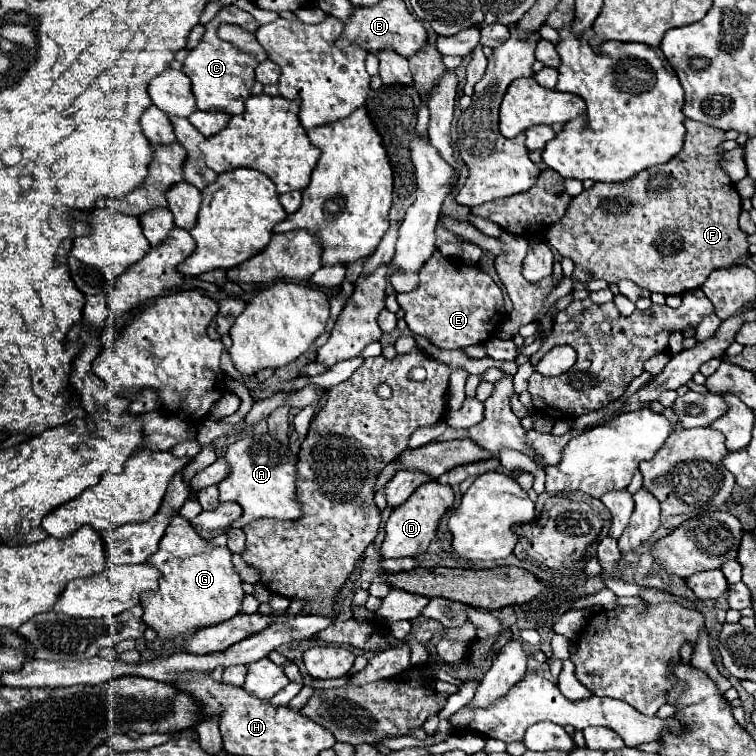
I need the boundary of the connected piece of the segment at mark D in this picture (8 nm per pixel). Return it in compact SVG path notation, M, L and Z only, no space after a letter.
M429 480L421 484L405 504L393 508L387 526L385 526L385 540L381 546L383 558L403 558L403 556L417 556L423 554L429 546L429 542L435 536L439 518L447 512L447 508L453 506L453 488L439 484L437 480Z

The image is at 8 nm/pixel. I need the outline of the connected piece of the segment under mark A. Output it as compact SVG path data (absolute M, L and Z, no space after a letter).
M245 434L227 448L225 460L231 472L219 482L219 500L241 504L243 516L235 520L235 528L243 528L255 518L295 520L301 516L295 500L295 456L289 448L283 448L269 434L265 434L265 438L259 434Z

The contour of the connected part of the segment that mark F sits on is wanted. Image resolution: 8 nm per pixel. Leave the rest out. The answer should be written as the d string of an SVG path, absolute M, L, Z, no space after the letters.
M689 118L685 120L685 128L687 134L683 150L667 164L647 168L623 184L593 184L589 190L571 198L563 220L545 230L545 238L551 246L575 264L573 276L561 276L561 280L569 278L591 282L601 278L609 284L617 284L627 278L649 292L671 296L701 288L713 270L729 268L751 258L747 250L747 234L737 224L741 214L741 196L727 172L721 168L721 144L725 142L725 132Z

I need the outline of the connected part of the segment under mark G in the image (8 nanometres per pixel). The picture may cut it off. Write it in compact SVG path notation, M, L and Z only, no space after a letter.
M181 514L173 516L161 538L159 550L147 560L147 564L163 574L159 578L159 588L143 592L141 600L145 610L143 620L157 630L159 638L171 638L203 626L213 626L241 612L241 598L245 592L241 588L241 578L233 570L231 550L207 544L207 540L203 540Z

